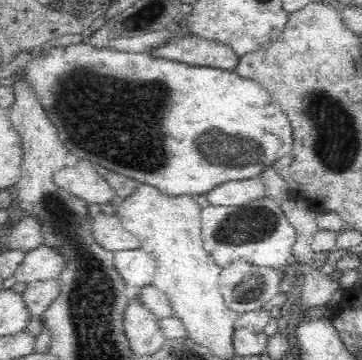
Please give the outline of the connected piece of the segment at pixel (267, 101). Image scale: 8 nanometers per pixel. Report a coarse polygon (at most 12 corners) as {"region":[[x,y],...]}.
{"region":[[83,42],[23,80],[63,146],[175,197],[291,122],[234,71]]}

